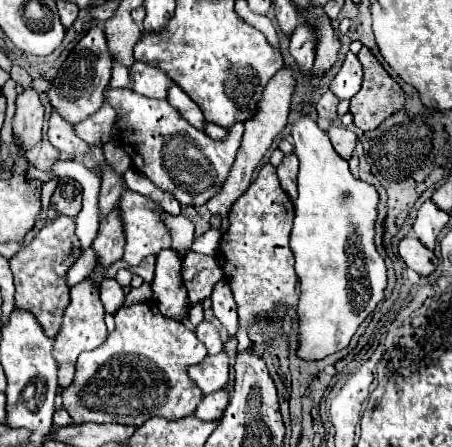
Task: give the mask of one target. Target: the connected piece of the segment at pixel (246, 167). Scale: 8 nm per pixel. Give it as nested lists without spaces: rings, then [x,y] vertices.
[[[284,65],[284,67],[268,81],[268,85],[264,87],[262,97],[260,97],[258,107],[256,107],[256,113],[254,113],[250,119],[246,119],[246,123],[244,123],[244,125],[246,125],[246,131],[244,131],[244,137],[242,137],[242,145],[240,145],[240,149],[238,149],[238,153],[236,153],[236,161],[234,161],[234,165],[232,165],[232,171],[230,171],[230,175],[228,175],[228,179],[226,179],[222,191],[206,203],[206,207],[208,207],[208,211],[210,211],[212,215],[216,215],[216,213],[222,215],[222,231],[228,229],[228,211],[230,211],[232,203],[248,189],[254,167],[260,163],[260,159],[264,157],[264,153],[270,149],[270,145],[272,145],[272,141],[278,137],[278,133],[286,127],[288,113],[290,113],[290,99],[292,99],[294,89],[296,89],[296,71],[294,71],[292,67],[286,67],[286,65]]]

